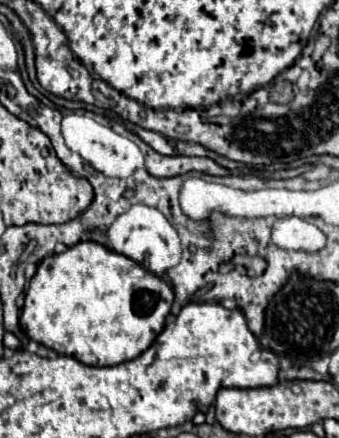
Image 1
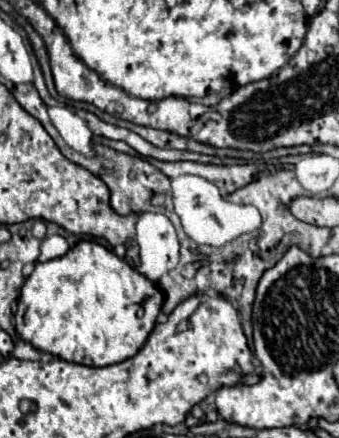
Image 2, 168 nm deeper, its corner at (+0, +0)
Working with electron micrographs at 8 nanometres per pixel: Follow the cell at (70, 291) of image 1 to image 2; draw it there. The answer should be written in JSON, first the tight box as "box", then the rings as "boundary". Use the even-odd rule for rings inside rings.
{"box":[15,242,163,366],"boundary":[[[79,242],[65,256],[35,264],[33,274],[25,280],[19,294],[15,330],[33,348],[59,356],[67,362],[77,362],[85,366],[111,366],[137,354],[137,350],[145,344],[145,338],[157,322],[161,304],[163,292],[155,282],[147,280],[143,274],[133,270],[123,258],[117,258],[111,250],[103,248],[101,244]],[[139,308],[143,308],[141,318],[137,316]]]}

